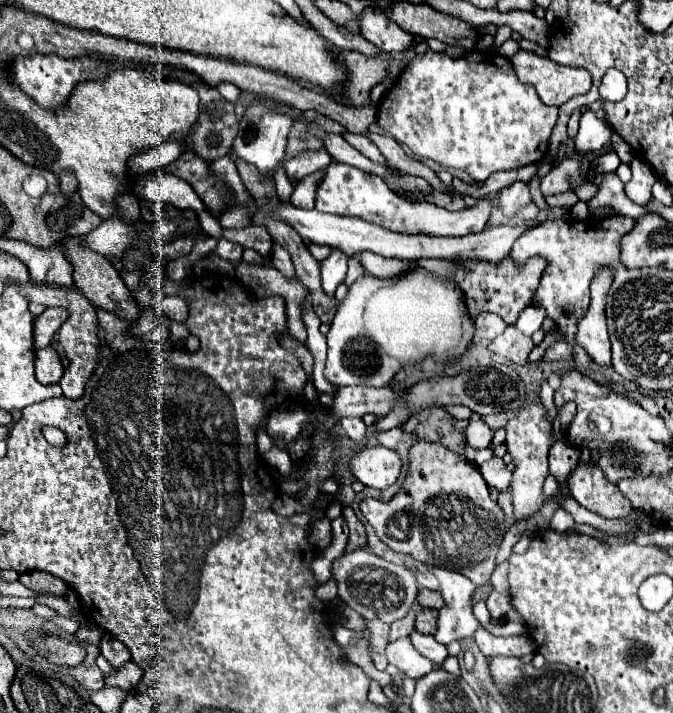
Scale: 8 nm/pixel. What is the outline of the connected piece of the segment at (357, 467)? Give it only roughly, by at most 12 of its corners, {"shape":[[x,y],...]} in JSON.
{"shape":[[363,447],[351,473],[367,487],[387,489],[401,475],[401,457],[387,447]]}

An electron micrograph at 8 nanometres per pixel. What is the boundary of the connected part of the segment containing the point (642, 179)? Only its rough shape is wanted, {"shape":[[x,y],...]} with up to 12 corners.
{"shape":[[641,159],[629,163],[633,177],[625,195],[639,205],[651,199],[657,181],[653,167]]}

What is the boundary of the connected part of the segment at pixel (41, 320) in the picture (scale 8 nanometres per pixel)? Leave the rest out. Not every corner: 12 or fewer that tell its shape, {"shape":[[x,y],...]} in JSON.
{"shape":[[45,309],[33,321],[37,351],[51,345],[67,319],[65,309]]}

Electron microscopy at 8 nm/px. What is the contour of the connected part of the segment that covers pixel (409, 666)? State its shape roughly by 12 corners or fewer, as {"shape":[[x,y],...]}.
{"shape":[[409,637],[387,645],[387,659],[407,677],[419,679],[433,663]]}

